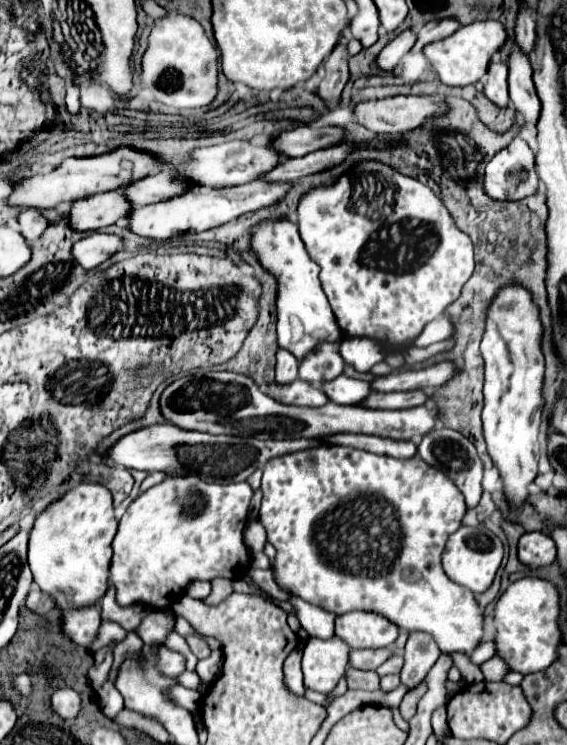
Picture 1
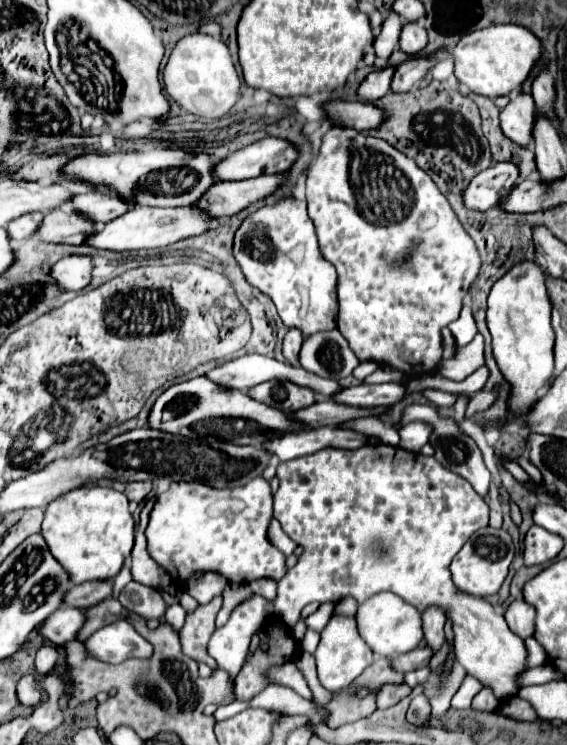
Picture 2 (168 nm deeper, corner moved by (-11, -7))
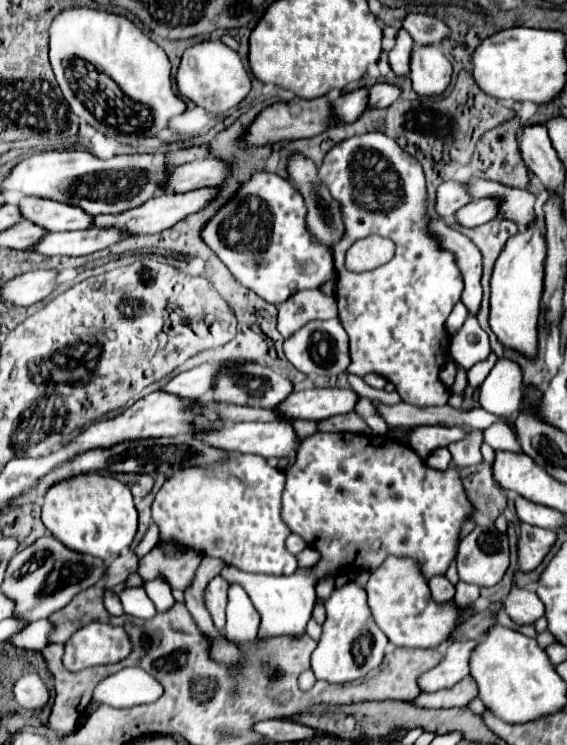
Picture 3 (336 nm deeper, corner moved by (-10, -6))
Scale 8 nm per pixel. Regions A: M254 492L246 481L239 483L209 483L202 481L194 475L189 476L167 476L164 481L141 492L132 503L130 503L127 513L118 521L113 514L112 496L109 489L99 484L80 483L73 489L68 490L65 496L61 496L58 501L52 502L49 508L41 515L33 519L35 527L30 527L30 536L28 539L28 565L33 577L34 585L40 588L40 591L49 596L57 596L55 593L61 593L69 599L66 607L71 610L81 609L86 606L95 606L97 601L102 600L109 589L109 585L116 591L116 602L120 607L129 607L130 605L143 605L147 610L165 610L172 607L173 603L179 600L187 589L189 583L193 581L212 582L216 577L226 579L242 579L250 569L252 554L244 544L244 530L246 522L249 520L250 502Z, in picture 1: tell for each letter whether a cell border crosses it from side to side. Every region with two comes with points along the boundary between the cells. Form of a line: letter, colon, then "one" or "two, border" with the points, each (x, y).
A: two, border (118, 521), (117, 530), (111, 544), (111, 560), (107, 577), (109, 584)

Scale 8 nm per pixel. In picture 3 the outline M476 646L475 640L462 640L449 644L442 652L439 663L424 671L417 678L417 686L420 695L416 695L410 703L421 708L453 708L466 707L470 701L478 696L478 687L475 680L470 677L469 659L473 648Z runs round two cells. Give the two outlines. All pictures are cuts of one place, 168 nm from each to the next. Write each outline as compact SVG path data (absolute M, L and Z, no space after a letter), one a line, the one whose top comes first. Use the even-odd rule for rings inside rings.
M475 640L450 643L442 652L439 663L417 678L420 693L433 693L453 687L458 681L470 676L469 659L475 646Z
M467 676L453 687L433 693L420 693L410 703L421 708L466 707L476 696L478 696L477 683L472 677Z

